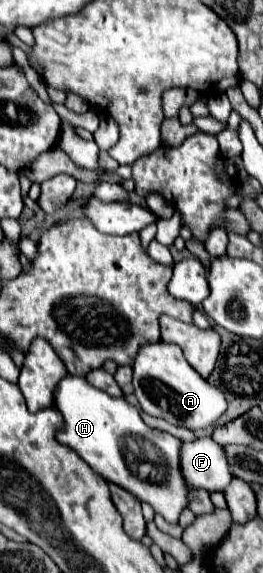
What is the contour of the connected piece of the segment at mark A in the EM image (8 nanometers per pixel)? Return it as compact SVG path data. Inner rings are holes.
M154 343L140 349L134 363L134 395L138 397L140 407L152 417L160 417L172 425L186 427L190 431L206 429L216 425L220 415L226 411L224 393L202 379L184 359L182 349L174 343ZM166 397L166 407L162 399Z

